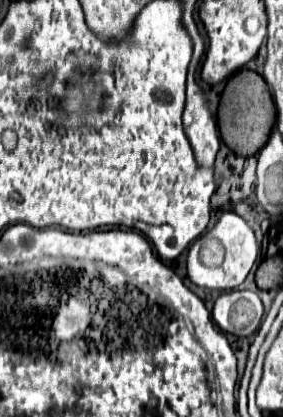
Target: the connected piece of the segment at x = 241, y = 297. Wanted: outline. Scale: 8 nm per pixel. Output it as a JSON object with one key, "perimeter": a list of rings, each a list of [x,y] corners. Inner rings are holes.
{"perimeter":[[[227,291],[217,297],[211,315],[223,333],[247,337],[259,329],[263,305],[253,291]]]}

